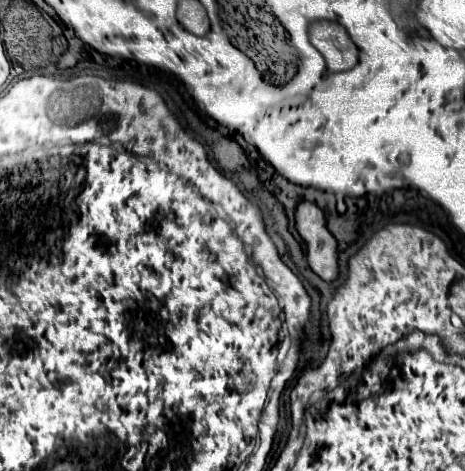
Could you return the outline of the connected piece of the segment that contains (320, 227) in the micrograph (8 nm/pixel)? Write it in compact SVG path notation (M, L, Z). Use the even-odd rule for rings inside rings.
M300 201L296 205L296 231L306 241L308 265L324 281L334 281L338 275L336 239L326 229L324 213L318 205L310 201Z

